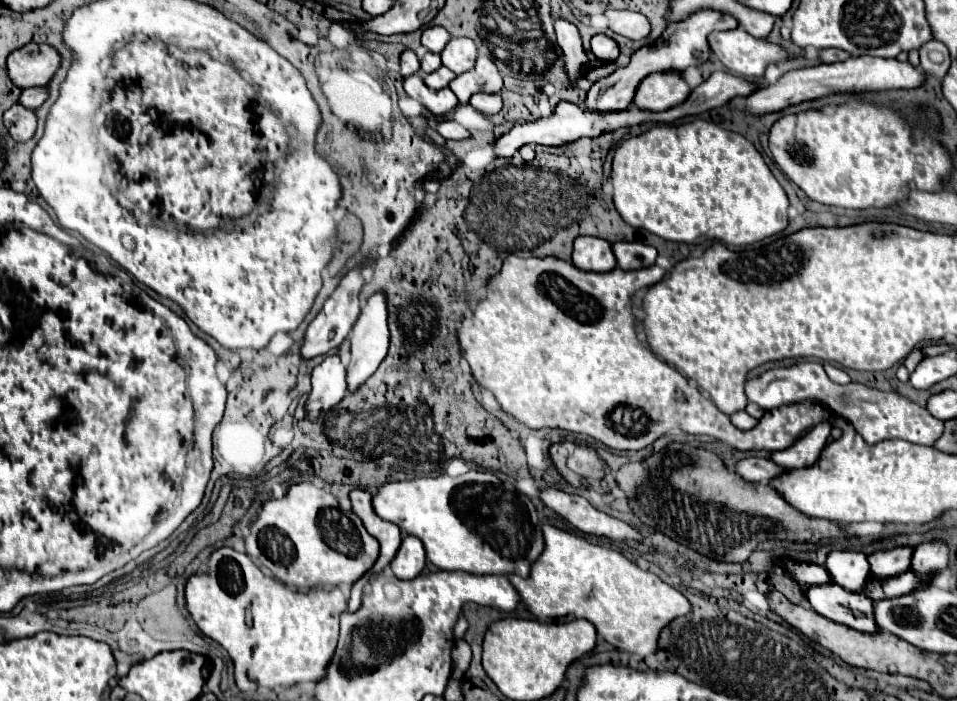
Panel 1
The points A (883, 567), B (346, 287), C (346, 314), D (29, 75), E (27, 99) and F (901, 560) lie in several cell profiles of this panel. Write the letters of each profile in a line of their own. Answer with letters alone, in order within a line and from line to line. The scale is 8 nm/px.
A F
B C
D
E

